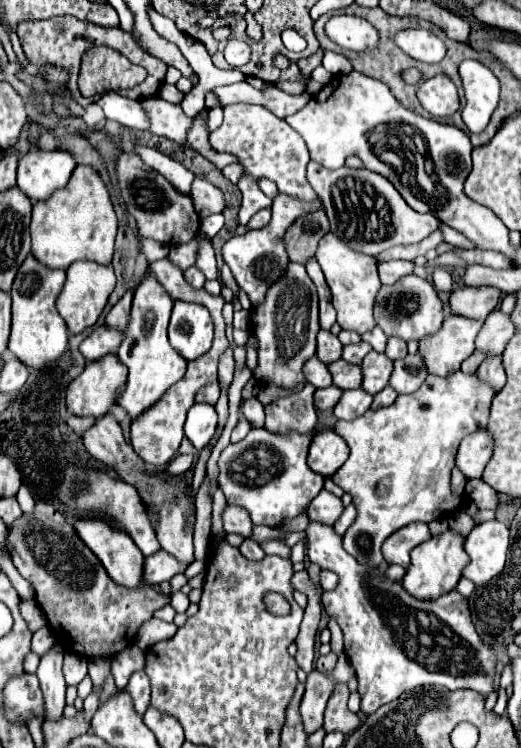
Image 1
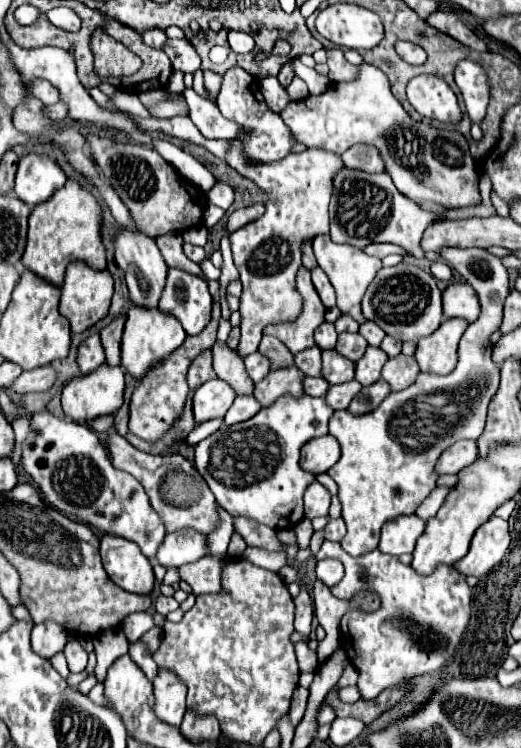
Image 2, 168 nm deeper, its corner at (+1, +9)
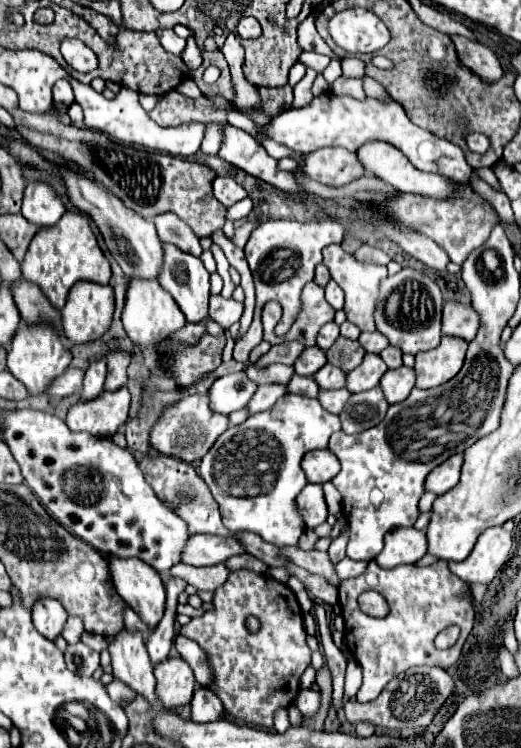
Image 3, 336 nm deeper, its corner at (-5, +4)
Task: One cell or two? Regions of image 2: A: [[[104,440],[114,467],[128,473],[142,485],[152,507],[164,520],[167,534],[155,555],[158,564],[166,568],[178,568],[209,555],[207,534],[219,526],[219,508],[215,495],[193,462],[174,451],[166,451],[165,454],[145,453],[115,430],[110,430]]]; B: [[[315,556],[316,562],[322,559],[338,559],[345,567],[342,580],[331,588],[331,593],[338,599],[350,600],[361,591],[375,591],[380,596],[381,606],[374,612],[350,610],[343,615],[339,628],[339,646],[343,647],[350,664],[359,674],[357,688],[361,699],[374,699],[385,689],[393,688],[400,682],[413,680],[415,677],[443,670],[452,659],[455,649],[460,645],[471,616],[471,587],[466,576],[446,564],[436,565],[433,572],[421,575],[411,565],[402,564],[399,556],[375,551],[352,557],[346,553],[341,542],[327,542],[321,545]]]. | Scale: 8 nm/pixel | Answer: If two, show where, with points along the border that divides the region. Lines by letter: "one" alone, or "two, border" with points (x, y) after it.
A: two, border (167, 532), (189, 526), (206, 534)
B: one

